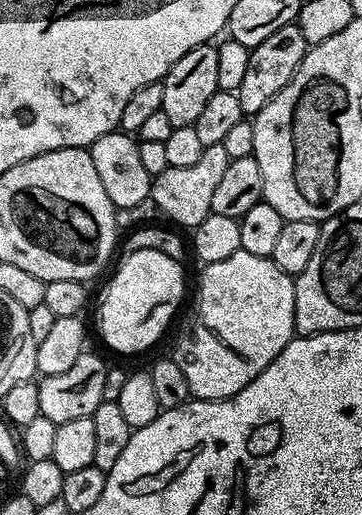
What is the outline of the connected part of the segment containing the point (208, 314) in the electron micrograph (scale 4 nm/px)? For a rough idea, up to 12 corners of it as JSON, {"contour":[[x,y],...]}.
{"contour":[[236,251],[203,270],[177,355],[191,395],[252,384],[295,337],[294,278]]}

